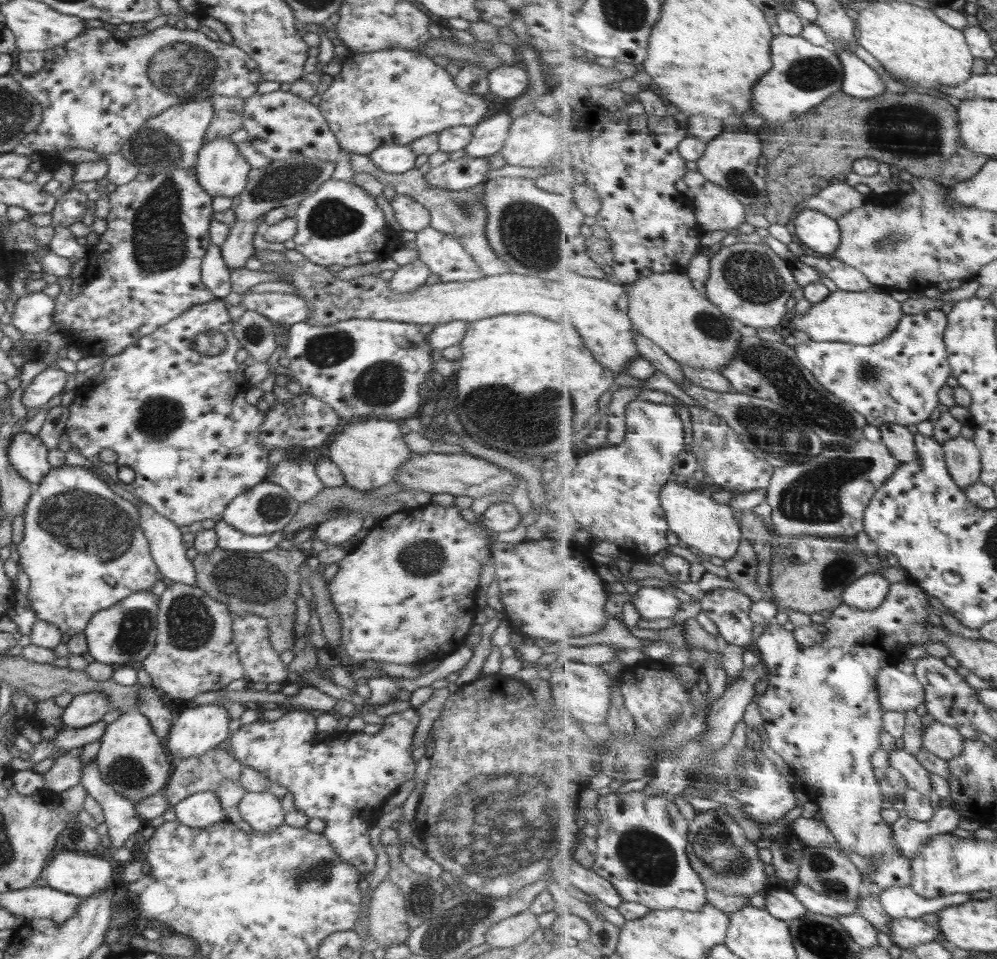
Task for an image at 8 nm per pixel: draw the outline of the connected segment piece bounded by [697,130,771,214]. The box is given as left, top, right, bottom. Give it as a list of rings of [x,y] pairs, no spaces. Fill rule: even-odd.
[[[754,130],[743,132],[724,132],[709,142],[706,154],[697,161],[699,172],[710,182],[727,188],[740,202],[752,206],[756,212],[764,214],[771,203],[769,184],[766,178],[758,175],[758,160],[763,155],[763,140]]]

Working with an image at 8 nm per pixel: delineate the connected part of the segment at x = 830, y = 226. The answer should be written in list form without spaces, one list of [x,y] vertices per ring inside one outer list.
[[[806,208],[796,216],[797,236],[808,248],[824,256],[833,256],[841,247],[843,230],[839,220],[825,212]]]

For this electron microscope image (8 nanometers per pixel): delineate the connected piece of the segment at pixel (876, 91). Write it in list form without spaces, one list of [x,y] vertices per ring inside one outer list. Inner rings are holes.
[[[837,48],[845,65],[845,83],[843,91],[856,98],[869,99],[885,95],[888,92],[882,75],[878,74],[868,62],[852,51]]]

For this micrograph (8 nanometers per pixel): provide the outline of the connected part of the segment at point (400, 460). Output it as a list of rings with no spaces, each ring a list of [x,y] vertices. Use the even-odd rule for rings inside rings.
[[[369,418],[363,421],[350,421],[349,423],[338,429],[330,436],[329,441],[323,447],[326,457],[333,465],[340,469],[342,475],[345,476],[345,484],[358,490],[370,491],[372,488],[390,484],[395,480],[395,476],[400,472],[400,466],[406,464],[406,460],[410,460],[414,453],[403,441],[404,434],[400,431],[400,422],[391,420],[380,420],[377,418]]]

